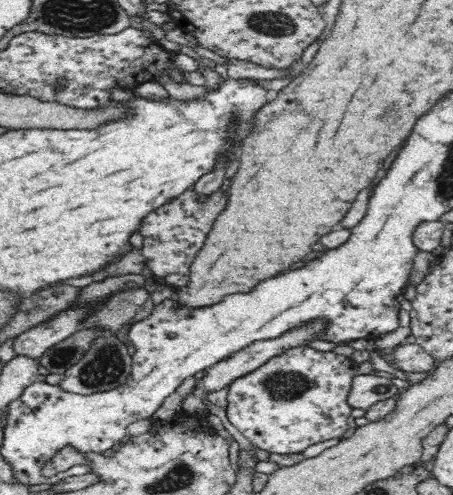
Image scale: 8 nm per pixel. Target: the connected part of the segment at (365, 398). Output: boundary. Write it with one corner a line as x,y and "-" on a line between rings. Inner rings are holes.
360,374
352,379
347,403
351,408
366,410
376,402
395,398
400,389
392,383
392,379
374,374

